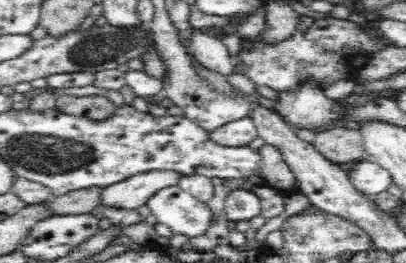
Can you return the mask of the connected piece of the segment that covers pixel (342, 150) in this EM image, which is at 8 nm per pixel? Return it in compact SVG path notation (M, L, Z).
M343 126L316 133L313 146L334 164L363 160L364 146L360 130Z

